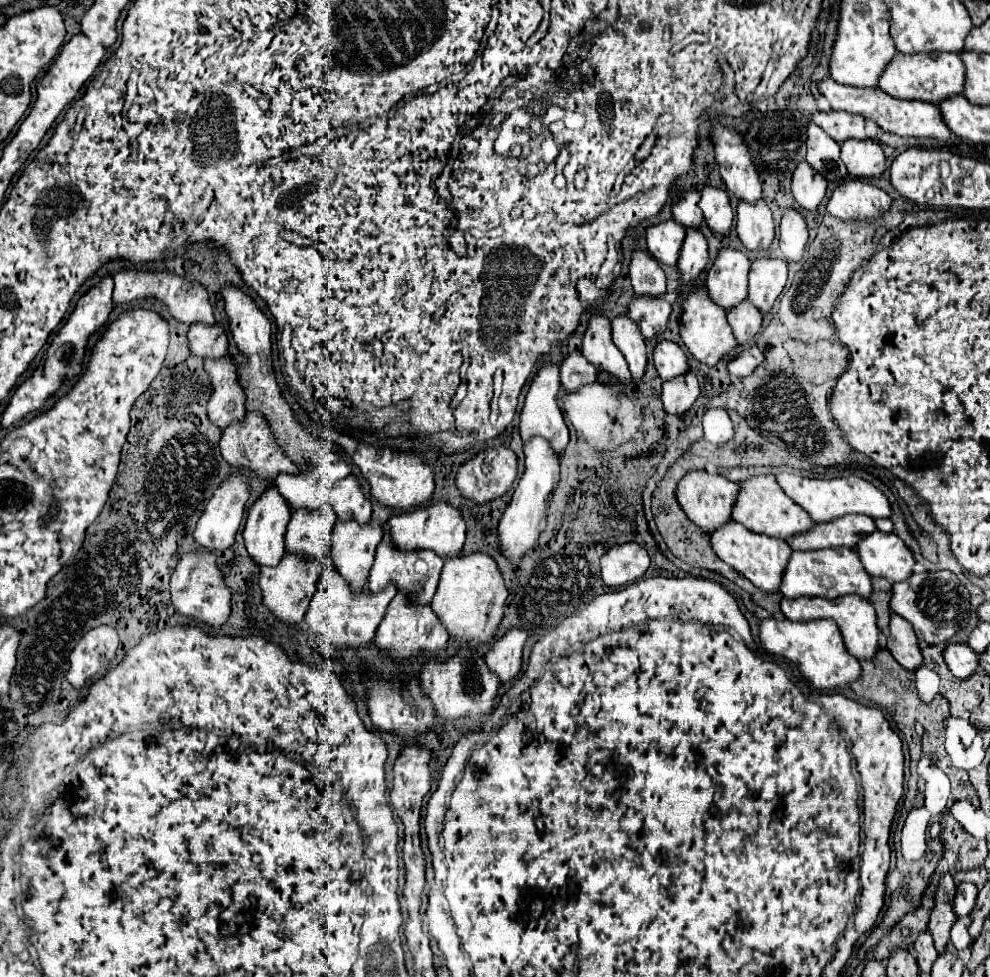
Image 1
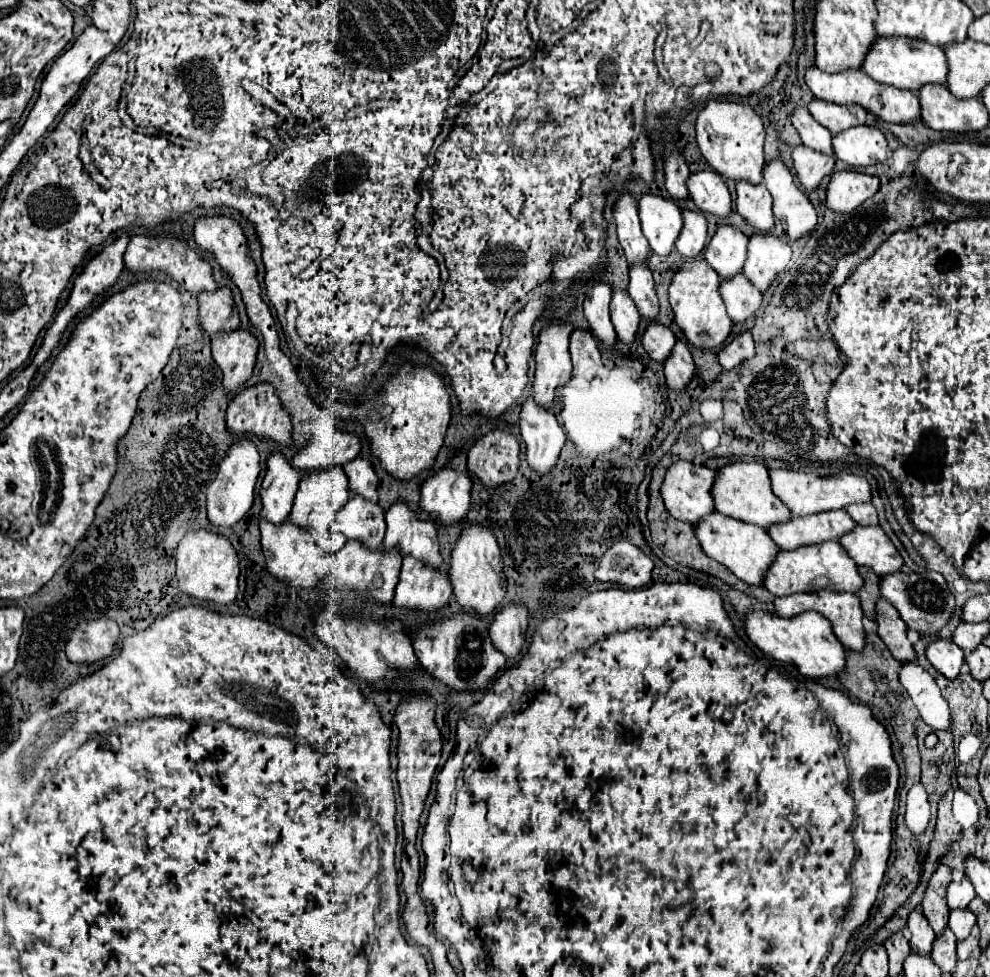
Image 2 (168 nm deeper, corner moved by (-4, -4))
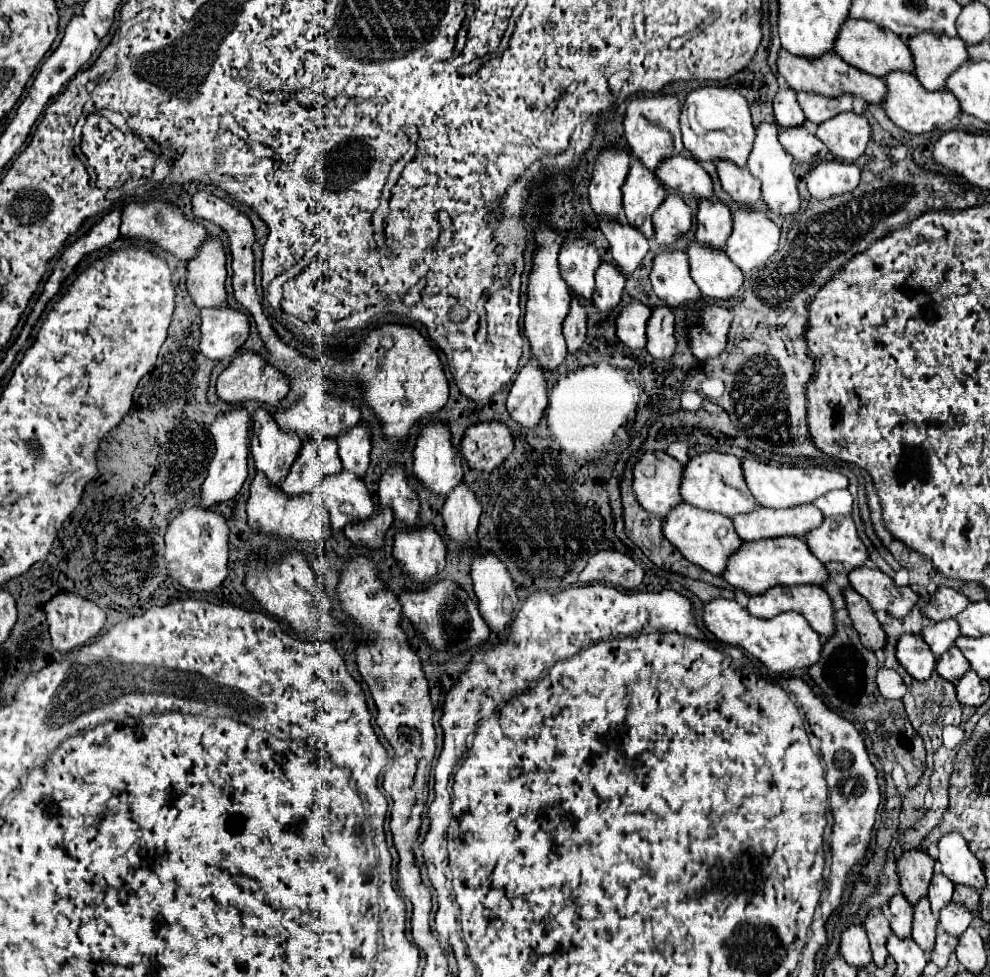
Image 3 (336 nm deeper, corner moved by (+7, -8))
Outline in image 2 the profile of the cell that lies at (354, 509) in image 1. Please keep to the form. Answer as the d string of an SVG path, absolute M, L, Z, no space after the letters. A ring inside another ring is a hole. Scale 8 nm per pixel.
M361 456L353 458L343 466L349 476L349 490L351 494L359 494L371 502L377 502L377 474L373 464Z

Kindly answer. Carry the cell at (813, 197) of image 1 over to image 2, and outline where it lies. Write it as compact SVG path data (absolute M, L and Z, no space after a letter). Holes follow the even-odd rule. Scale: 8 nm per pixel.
M799 144L793 148L793 164L795 164L797 178L799 178L799 184L803 186L803 190L813 192L813 190L817 190L821 180L827 174L831 174L835 156L823 154L823 152L817 152L813 148Z

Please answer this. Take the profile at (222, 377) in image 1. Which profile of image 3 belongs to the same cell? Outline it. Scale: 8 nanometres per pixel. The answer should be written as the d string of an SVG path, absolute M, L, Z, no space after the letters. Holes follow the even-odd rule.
M204 308L202 312L200 352L208 360L234 358L248 340L248 318L230 308Z

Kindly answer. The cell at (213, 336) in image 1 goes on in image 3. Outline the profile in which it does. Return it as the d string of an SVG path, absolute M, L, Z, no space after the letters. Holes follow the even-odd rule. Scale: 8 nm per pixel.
M208 238L196 260L188 264L186 286L198 310L226 306L226 256L218 238Z

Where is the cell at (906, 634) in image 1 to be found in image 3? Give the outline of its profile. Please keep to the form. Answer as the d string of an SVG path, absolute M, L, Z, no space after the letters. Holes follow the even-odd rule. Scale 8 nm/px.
M846 588L844 590L846 596L846 604L848 604L848 612L850 612L850 620L856 628L856 632L860 634L862 644L870 650L882 650L886 646L886 632L882 630L882 624L878 622L874 610L870 608L868 600L864 600L856 590Z

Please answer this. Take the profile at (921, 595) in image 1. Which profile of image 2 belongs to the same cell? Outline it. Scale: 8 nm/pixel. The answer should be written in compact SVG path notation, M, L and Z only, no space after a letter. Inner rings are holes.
M939 572L885 574L885 576L881 576L879 590L881 590L881 596L887 598L895 606L895 610L899 612L899 616L907 624L907 628L917 630L921 634L931 634L931 632L935 634L937 630L941 630L955 610L955 598L949 592L943 576L939 576Z

